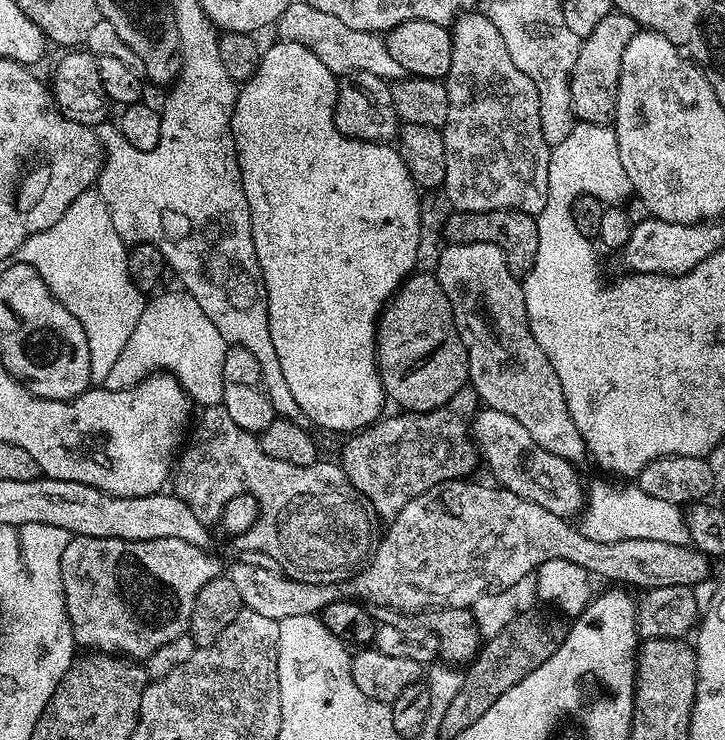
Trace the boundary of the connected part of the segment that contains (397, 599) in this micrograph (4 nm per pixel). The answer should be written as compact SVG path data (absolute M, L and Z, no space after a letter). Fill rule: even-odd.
M461 478L436 484L430 490L418 494L418 498L406 502L406 506L402 506L399 514L387 525L388 533L379 537L371 560L349 580L338 580L335 584L295 580L293 576L285 576L281 571L262 570L259 566L250 566L250 562L242 558L237 559L237 564L230 571L230 579L238 589L241 605L247 611L262 614L277 622L303 615L320 616L326 606L339 600L358 600L368 606L390 606L401 608L404 612L422 612L425 608L468 608L475 604L479 596L514 586L514 582L533 575L542 566L542 562L551 560L574 562L574 566L585 568L589 577L601 576L604 580L612 580L608 582L639 590L658 586L691 588L693 584L709 579L709 557L703 556L696 548L670 546L670 542L642 539L593 542L565 517L550 514L550 510L542 510L542 506L534 506L534 502L526 502L526 498L518 498L518 494L510 490L491 483L467 484L466 480Z

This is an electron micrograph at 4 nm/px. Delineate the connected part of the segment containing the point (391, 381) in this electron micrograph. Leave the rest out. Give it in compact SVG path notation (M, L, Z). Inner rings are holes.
M417 270L401 284L396 295L388 301L376 325L376 365L380 371L380 381L384 395L405 412L433 412L454 394L461 392L469 383L468 352L456 329L454 314L442 286L431 271Z

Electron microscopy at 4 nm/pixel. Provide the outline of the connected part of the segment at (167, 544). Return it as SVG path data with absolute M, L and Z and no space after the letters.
M72 536L62 553L61 566L68 621L77 645L100 654L119 654L137 662L147 661L158 646L166 646L166 642L174 642L174 638L187 633L198 590L222 572L212 554L178 538L123 543L118 538Z

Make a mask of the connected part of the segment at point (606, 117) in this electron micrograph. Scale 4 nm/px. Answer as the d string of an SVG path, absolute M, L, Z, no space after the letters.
M615 10L608 13L590 35L583 37L578 50L578 60L576 61L572 77L569 80L569 92L572 99L572 112L577 121L586 123L596 123L607 125L616 115L616 91L618 90L618 78L622 70L622 54L630 42L630 38L636 35L638 25L636 21L631 20L629 16L623 16Z

